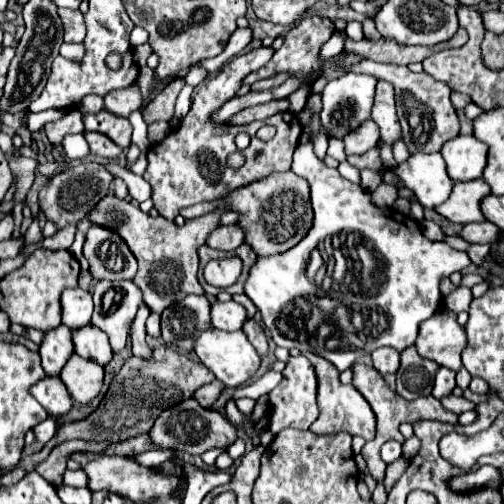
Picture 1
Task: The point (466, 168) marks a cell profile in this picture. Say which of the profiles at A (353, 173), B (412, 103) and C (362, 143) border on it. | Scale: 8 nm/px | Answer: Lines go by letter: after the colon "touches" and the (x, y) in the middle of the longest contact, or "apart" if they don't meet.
A: apart
B: touches (447, 142)
C: apart

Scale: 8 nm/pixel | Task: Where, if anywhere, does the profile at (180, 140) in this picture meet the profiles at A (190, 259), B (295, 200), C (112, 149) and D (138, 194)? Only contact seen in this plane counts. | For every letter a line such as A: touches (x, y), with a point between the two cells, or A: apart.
A: touches (166, 217)
B: touches (232, 191)
C: apart
D: touches (149, 185)

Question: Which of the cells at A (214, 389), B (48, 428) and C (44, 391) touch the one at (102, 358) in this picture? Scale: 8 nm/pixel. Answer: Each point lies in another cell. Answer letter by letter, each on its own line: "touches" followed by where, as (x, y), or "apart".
A: apart
B: apart
C: apart

